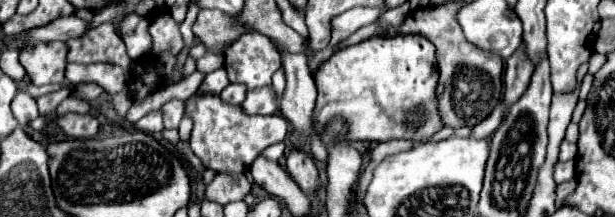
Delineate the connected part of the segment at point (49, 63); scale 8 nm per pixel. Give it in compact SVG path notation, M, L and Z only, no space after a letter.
M37 42L21 50L19 62L27 70L31 84L43 86L65 80L65 42Z

